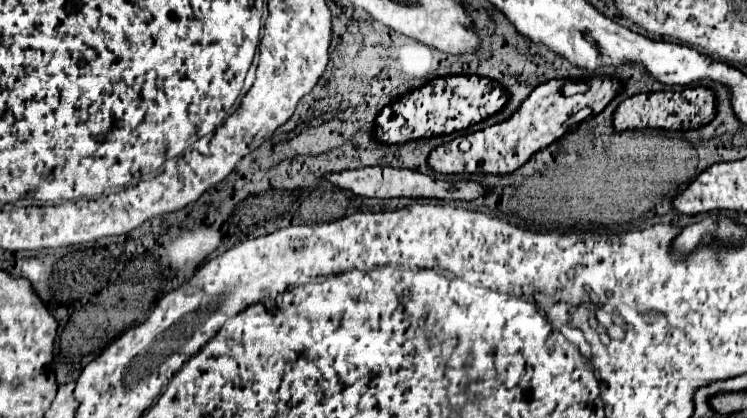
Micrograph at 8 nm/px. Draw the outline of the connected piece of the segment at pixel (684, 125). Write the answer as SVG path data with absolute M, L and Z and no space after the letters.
M686 88L682 92L648 92L636 94L620 102L614 112L614 130L638 130L638 128L664 128L664 130L694 130L708 124L716 114L714 94L706 88Z

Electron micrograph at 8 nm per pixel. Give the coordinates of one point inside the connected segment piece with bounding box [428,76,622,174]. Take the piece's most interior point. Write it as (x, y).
(544, 116)

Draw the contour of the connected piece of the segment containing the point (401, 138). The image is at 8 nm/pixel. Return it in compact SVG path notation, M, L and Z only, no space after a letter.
M444 76L434 78L428 84L410 90L396 102L384 106L376 116L374 140L380 144L404 144L408 140L432 138L440 134L450 134L464 130L494 112L498 112L508 100L508 92L488 78L480 76Z

